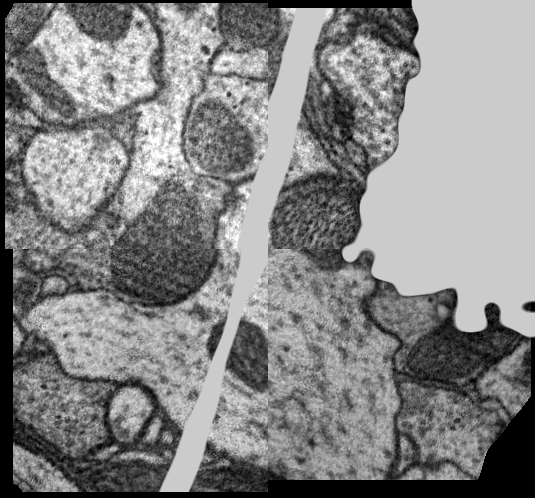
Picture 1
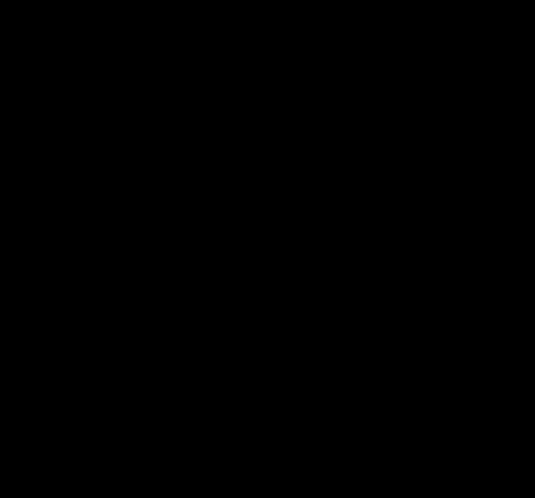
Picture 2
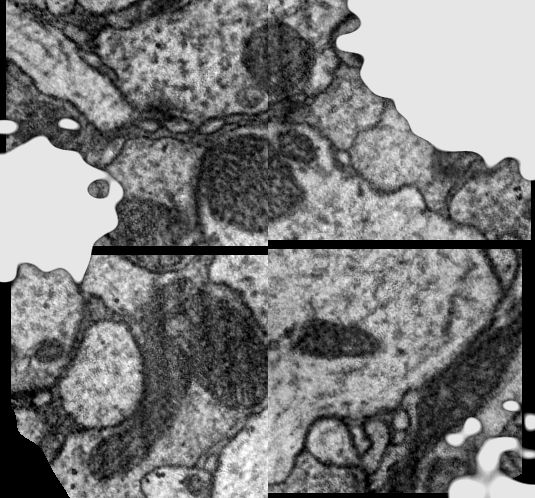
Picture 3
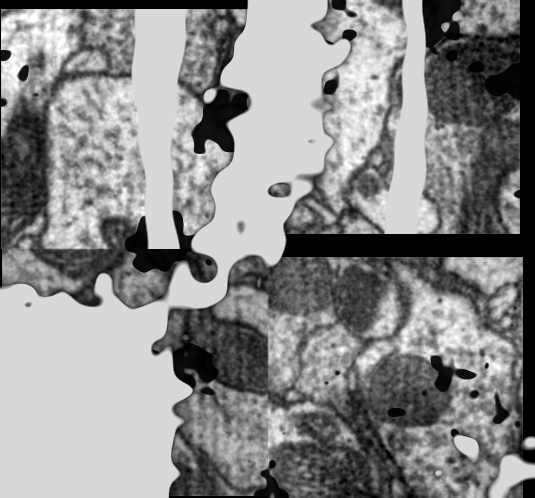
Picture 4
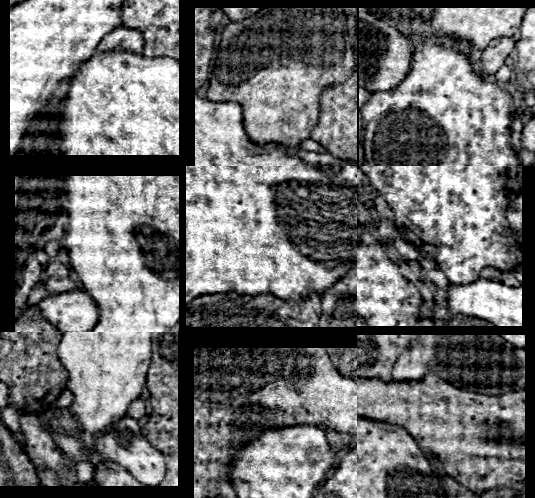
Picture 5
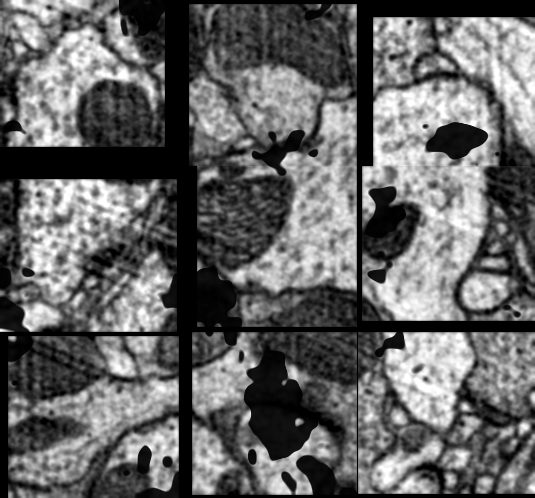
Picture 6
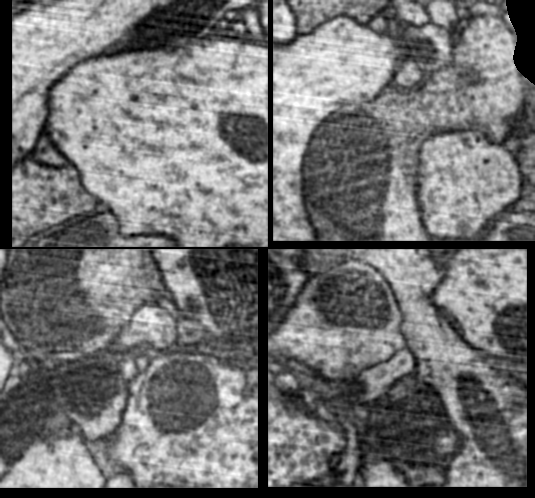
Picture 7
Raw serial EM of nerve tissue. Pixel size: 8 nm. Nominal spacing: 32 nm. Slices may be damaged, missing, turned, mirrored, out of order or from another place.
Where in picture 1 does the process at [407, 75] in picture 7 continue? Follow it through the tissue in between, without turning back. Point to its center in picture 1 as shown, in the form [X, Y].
[52, 284]

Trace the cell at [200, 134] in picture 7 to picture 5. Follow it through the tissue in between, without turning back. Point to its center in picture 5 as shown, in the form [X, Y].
[171, 214]

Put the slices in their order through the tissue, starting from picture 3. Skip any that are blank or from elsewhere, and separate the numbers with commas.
3, 4, 5, 6, 1, 7

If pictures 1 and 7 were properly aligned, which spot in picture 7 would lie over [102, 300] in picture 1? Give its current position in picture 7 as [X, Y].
[365, 92]

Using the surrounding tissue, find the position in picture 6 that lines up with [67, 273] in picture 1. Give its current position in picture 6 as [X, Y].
[383, 409]

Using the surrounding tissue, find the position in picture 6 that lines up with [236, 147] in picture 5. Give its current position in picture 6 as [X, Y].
[324, 144]

